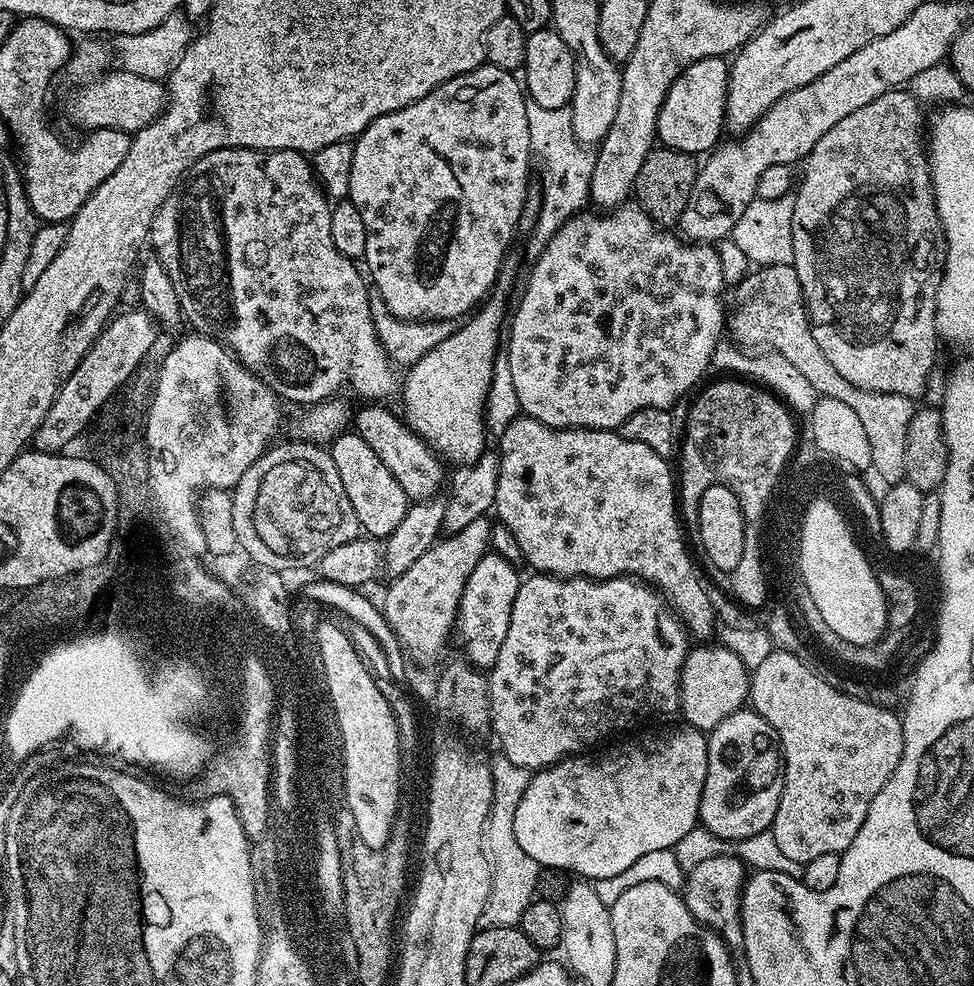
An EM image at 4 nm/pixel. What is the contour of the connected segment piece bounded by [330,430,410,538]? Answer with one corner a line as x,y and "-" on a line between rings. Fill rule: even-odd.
355,430
345,431
344,435
336,437
330,445
330,451
334,458
334,466
338,466
338,478
342,478
342,490
346,490
346,498
350,498
350,506
354,506
354,514
358,514
361,529
372,538
391,536
394,530
398,530
398,522
406,518
410,507
409,498
402,490
402,486
398,486
394,474
386,470
382,458
378,458
375,450

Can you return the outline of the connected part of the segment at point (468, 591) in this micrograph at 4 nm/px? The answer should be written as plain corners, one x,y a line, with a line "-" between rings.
489,550
478,562
478,566
474,566
474,574
470,574
464,587
454,628
458,636
460,632
460,640
464,643
463,655
468,663
476,665
481,670
491,669
492,663
498,658
498,650
502,650
502,642
506,642
506,630
510,630
510,610
514,606
514,598
518,594
522,579
521,573
518,574
516,571
517,565
506,562
506,558
499,556
495,550

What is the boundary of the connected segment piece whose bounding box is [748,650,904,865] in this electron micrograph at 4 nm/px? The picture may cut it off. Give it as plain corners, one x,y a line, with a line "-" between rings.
772,650
769,656
762,657
757,662
756,668
754,664
750,672
748,695
751,707
772,728
782,753
782,771
784,773
782,798
778,802
778,810
774,814
774,822
770,829
774,834
774,839
778,842
778,847
789,858
794,858
794,862
803,865
810,863
814,858
819,858
822,854
834,854
835,852
843,854
850,846
850,842
854,842
854,834
858,834
858,830
862,830
862,822
866,822
866,810
870,810
870,802
874,802
874,794
878,794
878,790
882,790
882,786
886,786
890,774
894,774
894,770
902,758
902,746
904,745
904,739
902,738
903,719
891,708
883,708
868,699
852,697
848,693
843,693
842,690
832,686
829,681
824,680
814,669
808,668
794,654
779,650

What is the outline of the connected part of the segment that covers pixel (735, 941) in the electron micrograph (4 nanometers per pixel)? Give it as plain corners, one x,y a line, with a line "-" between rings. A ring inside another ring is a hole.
725,854
687,869
682,887
684,905
690,910
690,914
694,914
696,921
703,924
705,928
716,932
732,950
740,950
744,947
740,899
744,893
745,879
744,863
737,856

